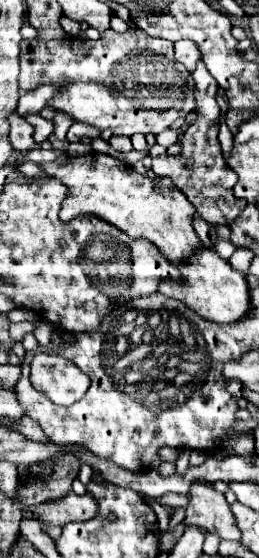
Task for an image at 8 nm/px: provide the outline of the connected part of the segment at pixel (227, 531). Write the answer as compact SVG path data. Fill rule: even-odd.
M194 484L190 488L190 502L186 506L186 522L192 526L202 526L212 534L218 534L222 540L238 540L240 530L232 518L230 506L224 494L216 492L210 486Z

